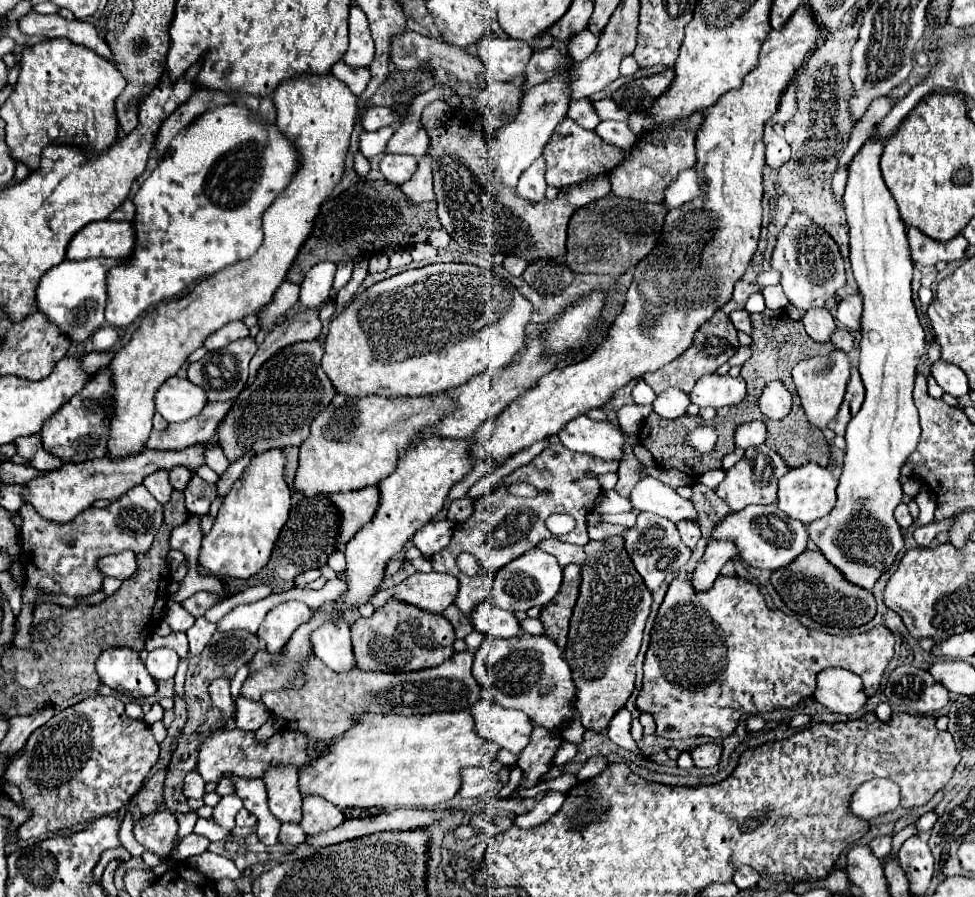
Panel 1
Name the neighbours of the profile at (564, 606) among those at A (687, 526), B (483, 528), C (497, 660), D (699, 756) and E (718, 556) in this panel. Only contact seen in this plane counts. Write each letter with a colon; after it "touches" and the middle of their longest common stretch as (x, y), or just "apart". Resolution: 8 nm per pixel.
A: apart
B: apart
C: touches (553, 642)
D: apart
E: apart

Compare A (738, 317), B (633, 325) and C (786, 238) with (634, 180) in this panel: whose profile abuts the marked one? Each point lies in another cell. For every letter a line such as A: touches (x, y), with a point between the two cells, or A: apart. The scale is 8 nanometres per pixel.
A: apart
B: touches (695, 139)
C: apart

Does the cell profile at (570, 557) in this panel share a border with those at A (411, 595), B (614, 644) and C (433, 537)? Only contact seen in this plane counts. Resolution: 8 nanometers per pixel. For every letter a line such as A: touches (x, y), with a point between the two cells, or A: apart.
A: apart
B: touches (584, 555)
C: apart

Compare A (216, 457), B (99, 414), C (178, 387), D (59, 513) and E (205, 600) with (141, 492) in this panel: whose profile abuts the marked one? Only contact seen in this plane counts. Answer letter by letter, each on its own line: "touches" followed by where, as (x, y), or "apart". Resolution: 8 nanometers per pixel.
A: apart
B: apart
C: apart
D: touches (52, 520)
E: apart

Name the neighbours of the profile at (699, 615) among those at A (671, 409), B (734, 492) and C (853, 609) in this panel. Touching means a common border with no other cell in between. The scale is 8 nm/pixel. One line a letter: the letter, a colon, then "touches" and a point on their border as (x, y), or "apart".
A: apart
B: apart
C: touches (825, 632)

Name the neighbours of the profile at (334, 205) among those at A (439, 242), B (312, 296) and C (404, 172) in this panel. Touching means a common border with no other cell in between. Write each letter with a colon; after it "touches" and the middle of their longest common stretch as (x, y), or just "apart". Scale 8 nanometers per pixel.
A: touches (432, 230)
B: touches (316, 264)
C: touches (390, 182)

